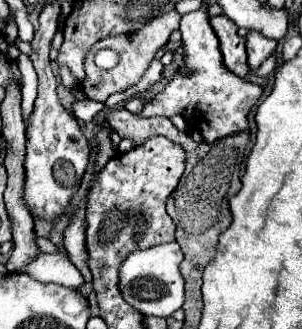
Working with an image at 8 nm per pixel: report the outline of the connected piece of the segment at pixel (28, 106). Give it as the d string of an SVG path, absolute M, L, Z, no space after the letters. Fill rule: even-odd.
M20 54L18 60L18 70L22 76L22 112L24 112L24 124L30 124L30 118L34 114L34 102L38 96L38 74L32 66L32 60L26 54Z

